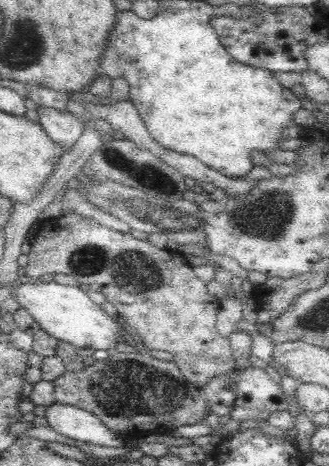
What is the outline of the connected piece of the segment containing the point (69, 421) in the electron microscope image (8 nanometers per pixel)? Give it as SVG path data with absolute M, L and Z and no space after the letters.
M53 403L46 418L57 433L75 441L116 448L124 443L119 433L109 430L94 413L75 405Z

